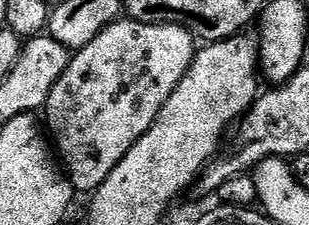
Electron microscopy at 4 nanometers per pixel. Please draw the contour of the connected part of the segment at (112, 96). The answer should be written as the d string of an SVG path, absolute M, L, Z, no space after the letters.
M120 20L112 26L105 27L97 36L93 36L93 40L89 40L89 44L85 44L85 48L72 53L71 62L65 68L61 80L57 80L57 84L53 84L53 92L49 92L49 100L45 107L45 115L47 114L45 130L54 149L55 146L59 149L60 159L58 158L58 161L61 166L61 161L63 161L62 169L65 171L66 181L71 184L72 191L79 193L80 190L84 196L90 195L98 190L99 185L109 176L109 172L113 172L113 168L117 168L117 164L121 164L121 160L125 160L125 152L129 152L129 148L133 148L133 144L137 144L137 140L141 140L141 136L145 136L145 132L149 132L149 128L153 128L153 120L157 120L165 100L169 100L169 96L173 96L173 88L177 88L177 84L181 84L185 72L189 72L196 53L197 39L185 27L174 26L171 22L132 22L130 20Z

